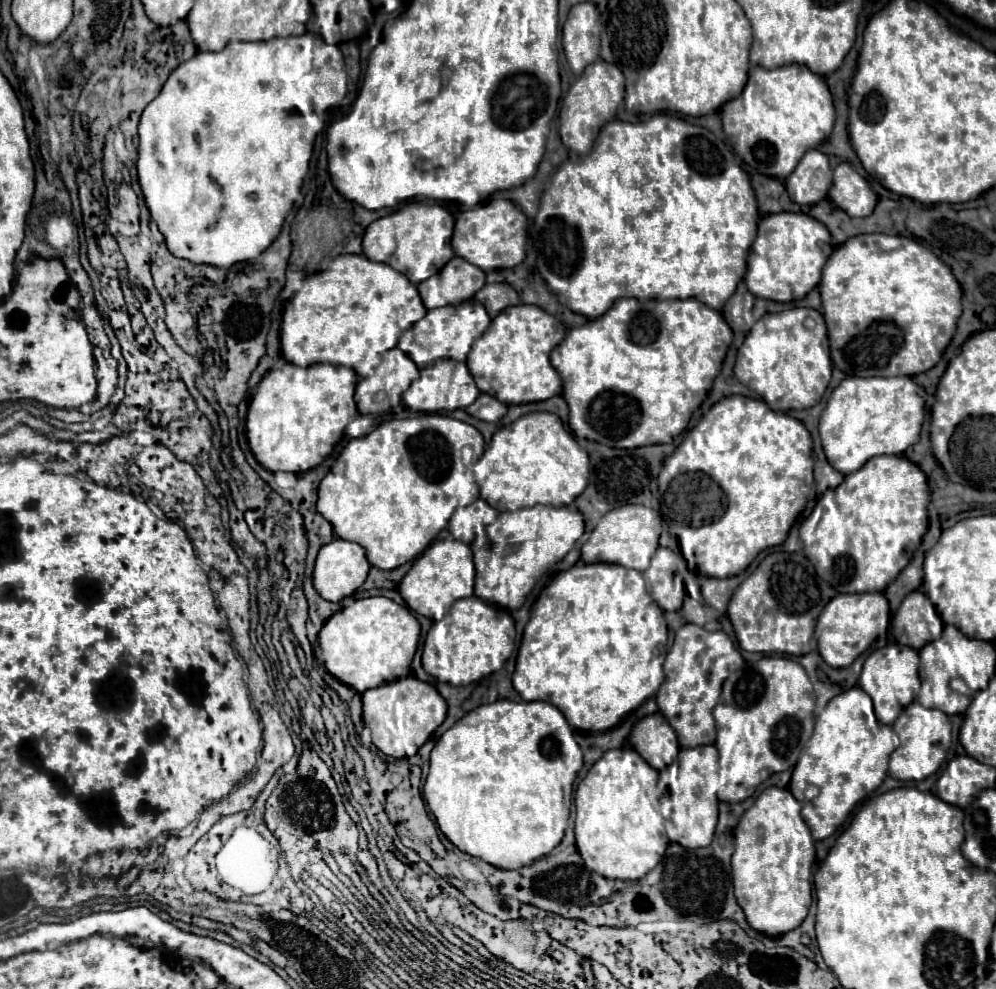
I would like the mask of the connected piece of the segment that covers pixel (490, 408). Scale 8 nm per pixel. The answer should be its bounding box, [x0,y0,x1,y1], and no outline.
[466,393,508,423]

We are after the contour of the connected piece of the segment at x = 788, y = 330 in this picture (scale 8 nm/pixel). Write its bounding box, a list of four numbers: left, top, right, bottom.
[734,307,832,411]

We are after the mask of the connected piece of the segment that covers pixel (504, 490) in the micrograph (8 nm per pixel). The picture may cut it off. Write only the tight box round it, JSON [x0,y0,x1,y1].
[472,413,588,511]

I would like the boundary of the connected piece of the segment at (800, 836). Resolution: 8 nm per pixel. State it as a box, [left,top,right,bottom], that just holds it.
[732,787,816,937]

